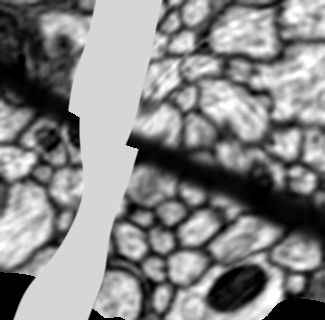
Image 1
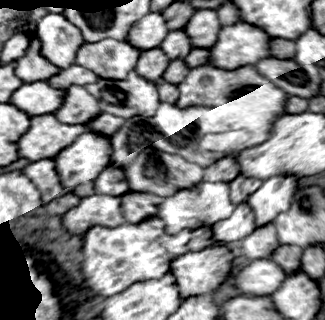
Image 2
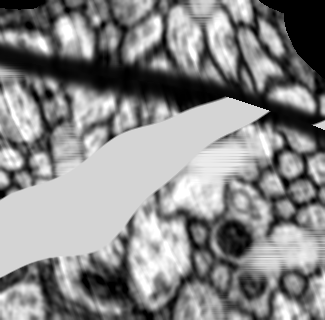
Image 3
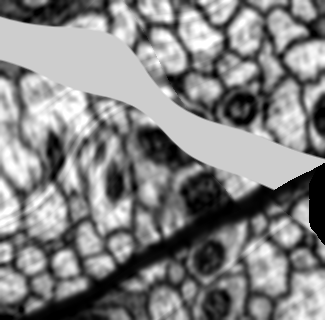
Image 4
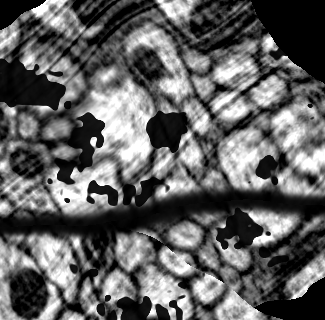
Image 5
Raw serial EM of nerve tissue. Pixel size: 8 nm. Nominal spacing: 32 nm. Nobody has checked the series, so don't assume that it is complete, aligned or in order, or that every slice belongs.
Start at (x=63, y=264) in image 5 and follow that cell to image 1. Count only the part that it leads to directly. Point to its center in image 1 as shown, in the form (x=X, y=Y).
(x=266, y=234)

